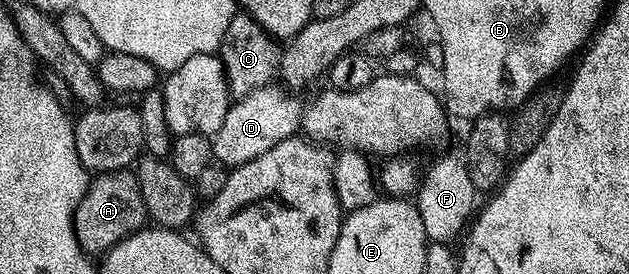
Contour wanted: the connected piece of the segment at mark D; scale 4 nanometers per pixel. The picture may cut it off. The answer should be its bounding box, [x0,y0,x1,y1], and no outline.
[211,85,305,169]

